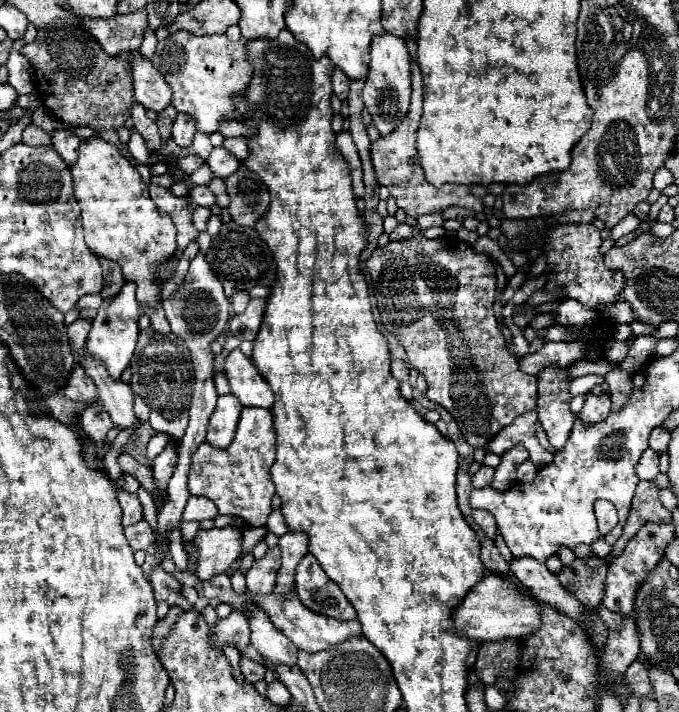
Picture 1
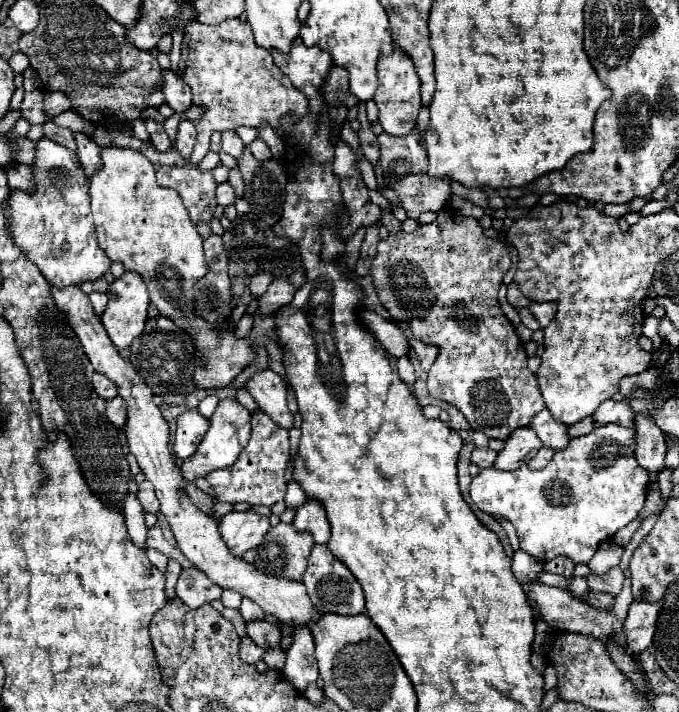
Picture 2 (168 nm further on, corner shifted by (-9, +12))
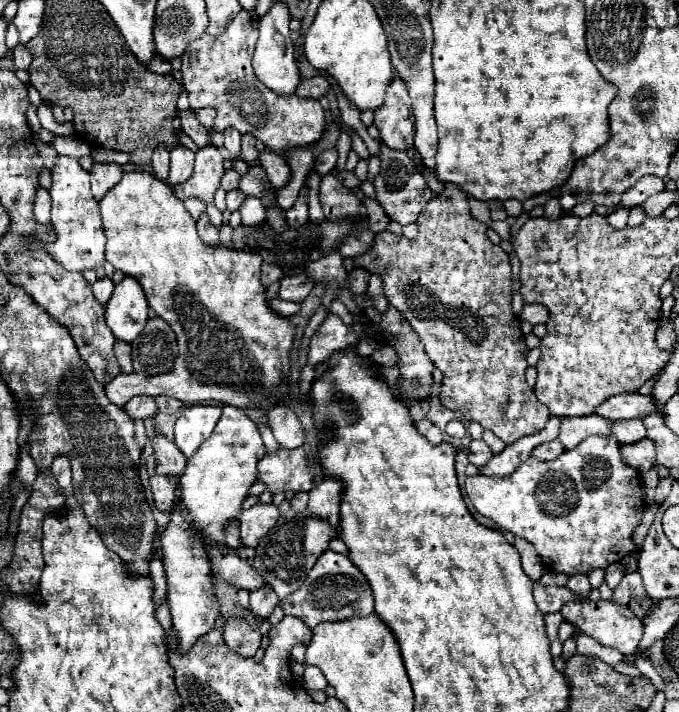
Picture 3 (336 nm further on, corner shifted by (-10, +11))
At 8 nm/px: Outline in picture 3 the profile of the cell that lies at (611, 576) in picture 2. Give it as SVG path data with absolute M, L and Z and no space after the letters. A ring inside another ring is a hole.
M626 573L622 577L620 585L614 589L614 601L632 609L638 619L648 617L648 609L654 605L654 601L648 597L644 589L640 573Z

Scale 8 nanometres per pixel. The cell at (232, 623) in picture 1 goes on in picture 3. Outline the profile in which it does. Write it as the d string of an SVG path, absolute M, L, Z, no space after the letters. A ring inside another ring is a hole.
M266 585L264 589L256 589L250 593L250 609L254 615L260 615L260 617L268 617L272 613L272 609L280 603L278 595L272 591L270 585Z

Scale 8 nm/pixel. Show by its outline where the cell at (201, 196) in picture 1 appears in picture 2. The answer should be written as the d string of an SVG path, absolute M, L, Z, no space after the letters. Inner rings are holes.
M223 182L223 184L217 184L217 202L221 206L229 206L235 202L235 192L231 188L229 182Z

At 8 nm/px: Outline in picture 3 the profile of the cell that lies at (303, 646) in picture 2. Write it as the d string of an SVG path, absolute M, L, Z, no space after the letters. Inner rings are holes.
M306 665L306 669L304 669L304 687L308 691L324 691L326 685L328 685L328 681L322 675L322 671L314 665Z

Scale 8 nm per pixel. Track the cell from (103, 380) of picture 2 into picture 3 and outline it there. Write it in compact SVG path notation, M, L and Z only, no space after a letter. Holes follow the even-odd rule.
M146 171L124 173L120 183L114 185L100 201L100 213L106 235L106 259L114 265L114 269L140 281L150 309L172 327L178 341L178 357L172 371L160 375L120 373L106 385L108 399L114 405L124 407L136 395L166 395L190 405L200 401L220 401L240 409L264 411L282 403L290 393L290 349L296 327L288 317L270 309L266 287L260 281L262 257L250 251L230 249L222 243L214 249L200 241L196 223L186 213L182 201L166 183Z

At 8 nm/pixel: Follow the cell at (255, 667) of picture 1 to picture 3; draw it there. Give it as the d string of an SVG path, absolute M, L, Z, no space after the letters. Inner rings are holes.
M226 615L222 623L222 637L234 653L242 657L254 657L260 647L262 633L252 629L240 615Z

